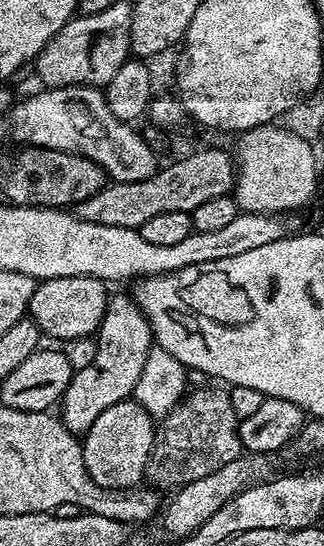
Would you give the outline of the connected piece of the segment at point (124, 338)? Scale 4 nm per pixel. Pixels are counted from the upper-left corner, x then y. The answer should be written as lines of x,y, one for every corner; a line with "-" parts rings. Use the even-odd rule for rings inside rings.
113,295
106,306
106,314
102,318
99,328
94,333
96,337
96,353
94,362
86,366
86,370
73,372
70,386
66,386
64,397
60,399
58,405
58,415
68,429
77,434
88,431
88,427
102,414
102,410
110,410
118,402
129,399
135,393
138,386
138,378
142,378
142,366
146,362
146,354
154,347
152,339
152,327
144,316
144,312
136,305
135,299
131,295

